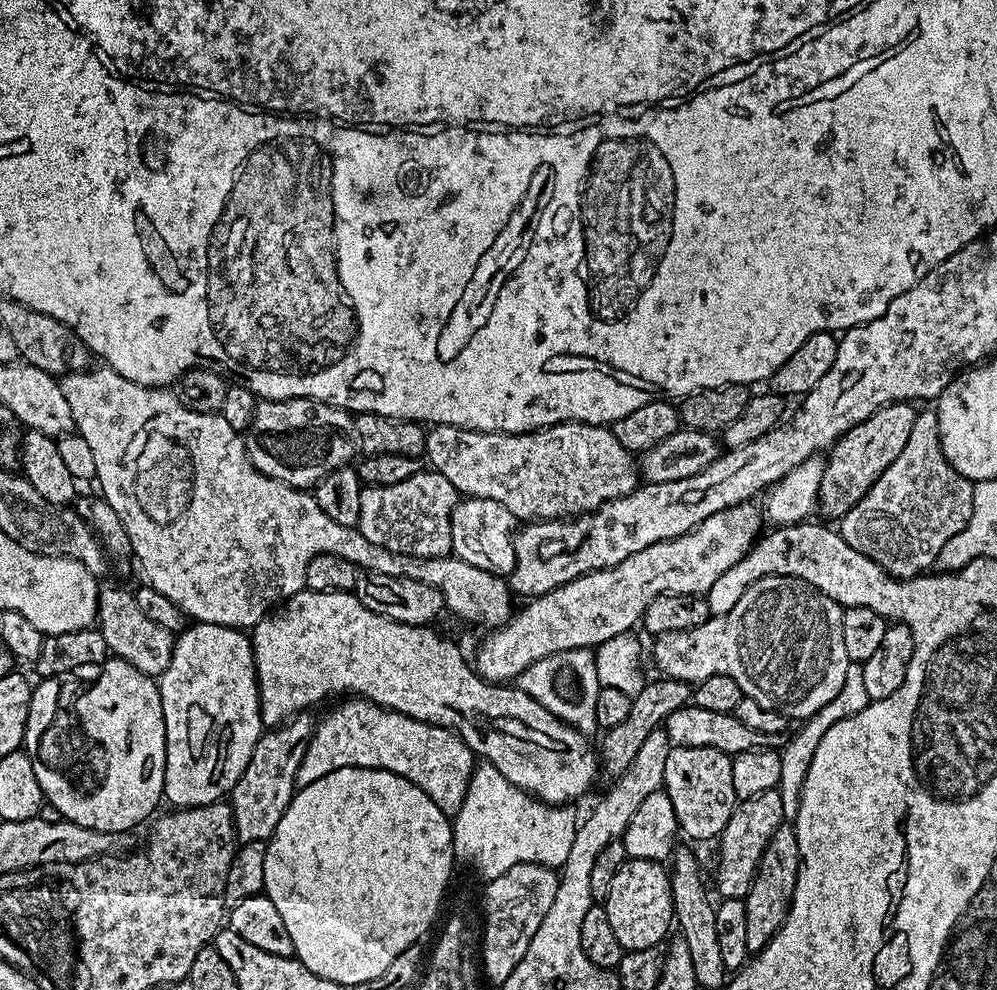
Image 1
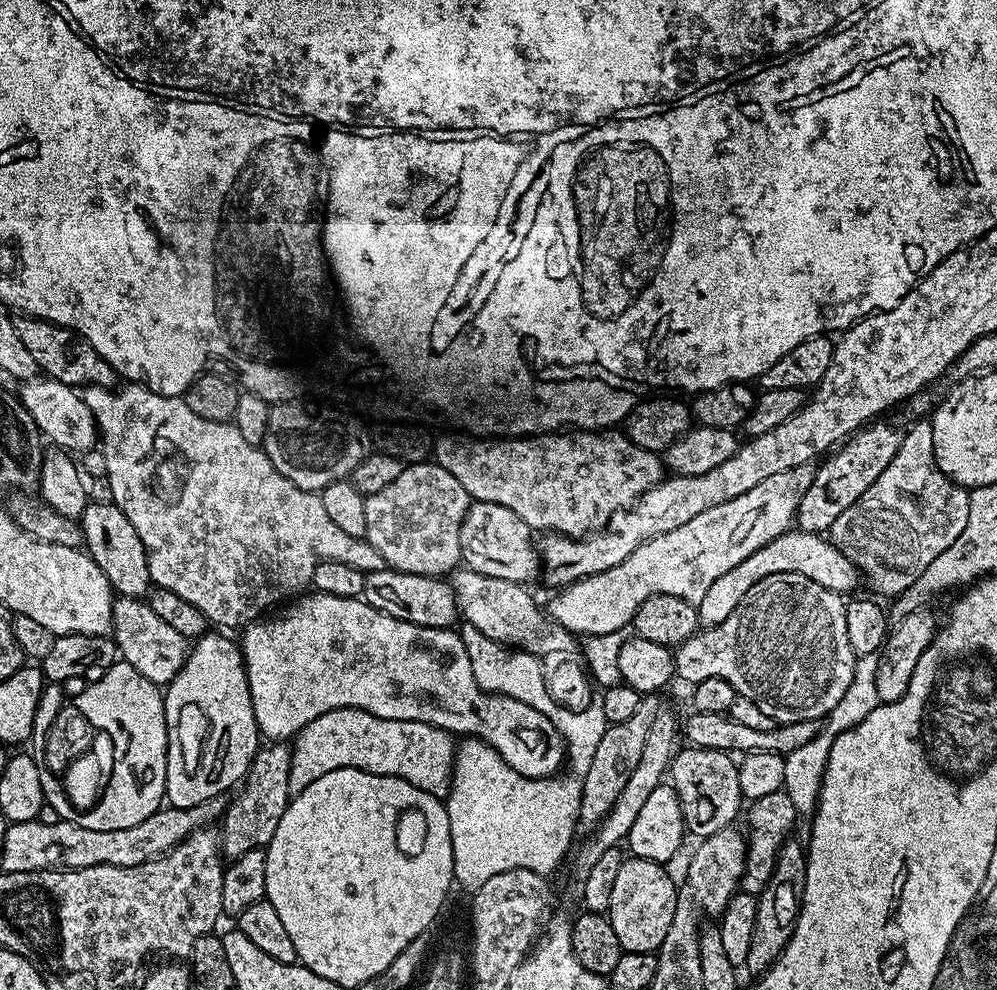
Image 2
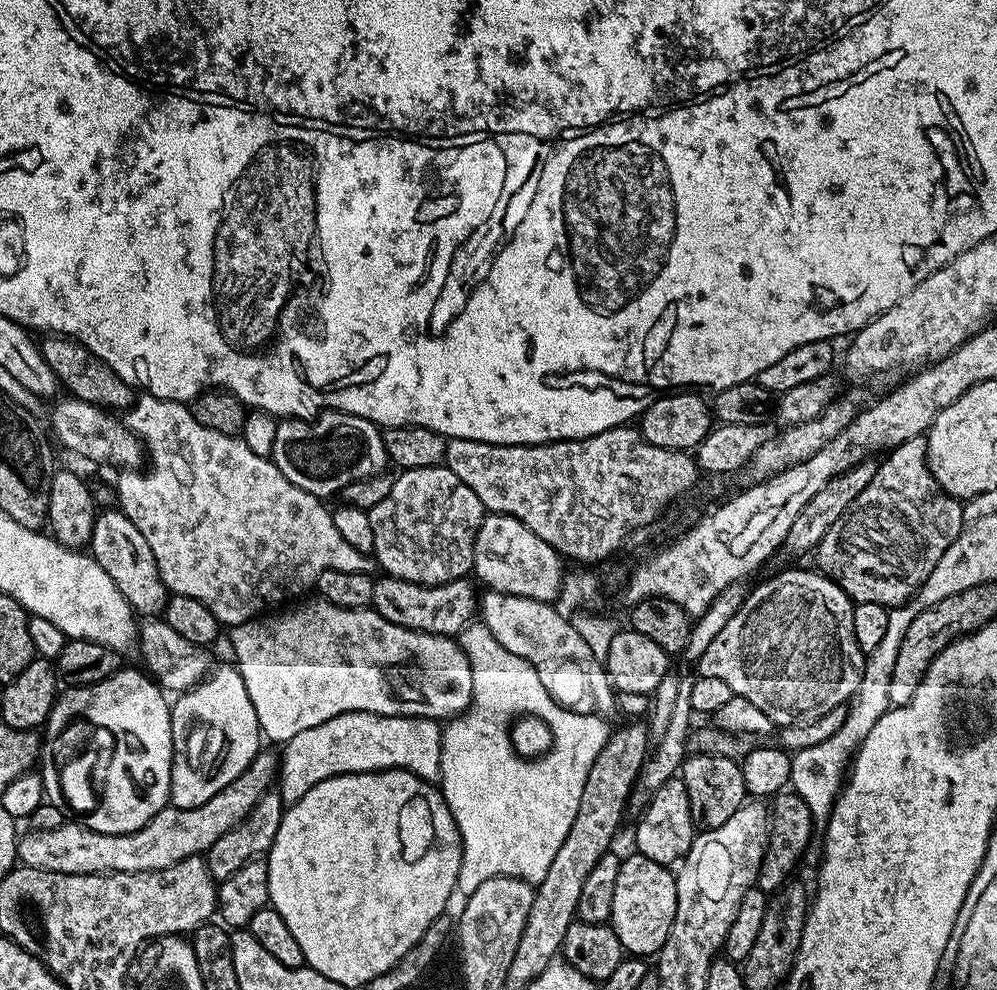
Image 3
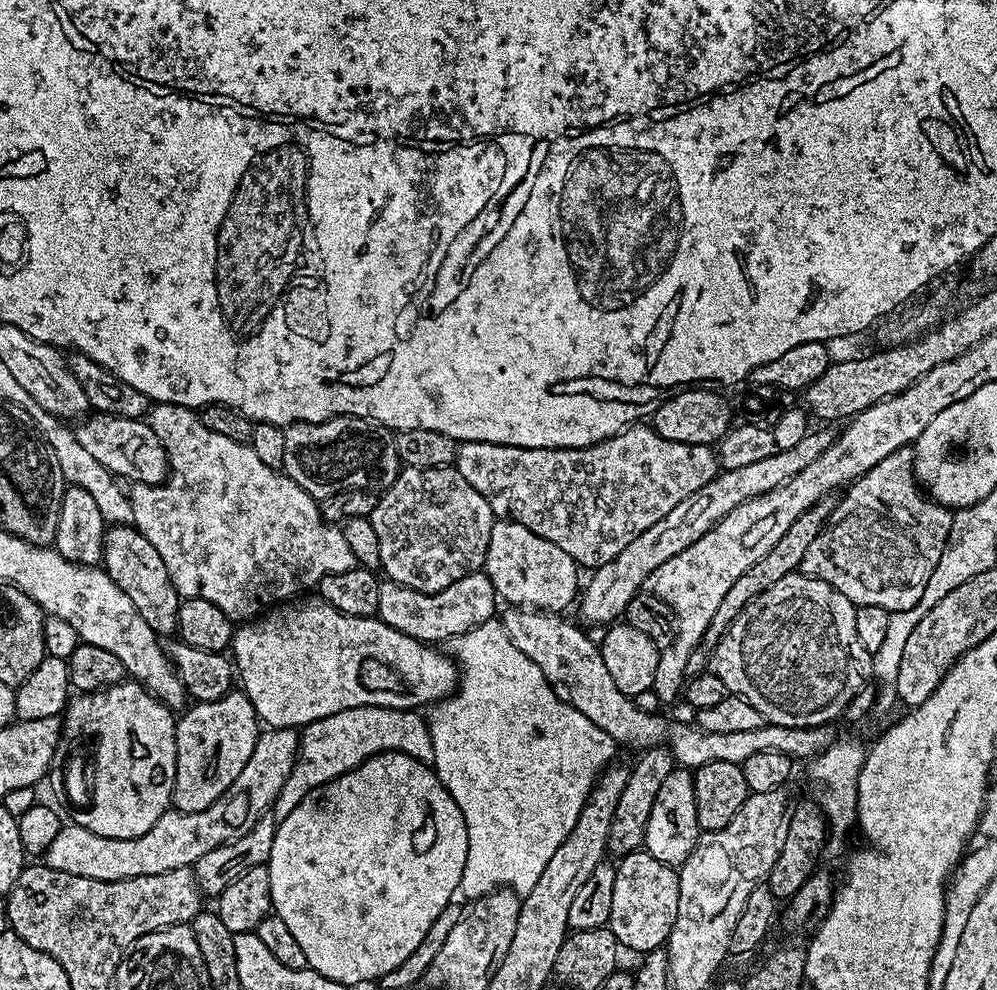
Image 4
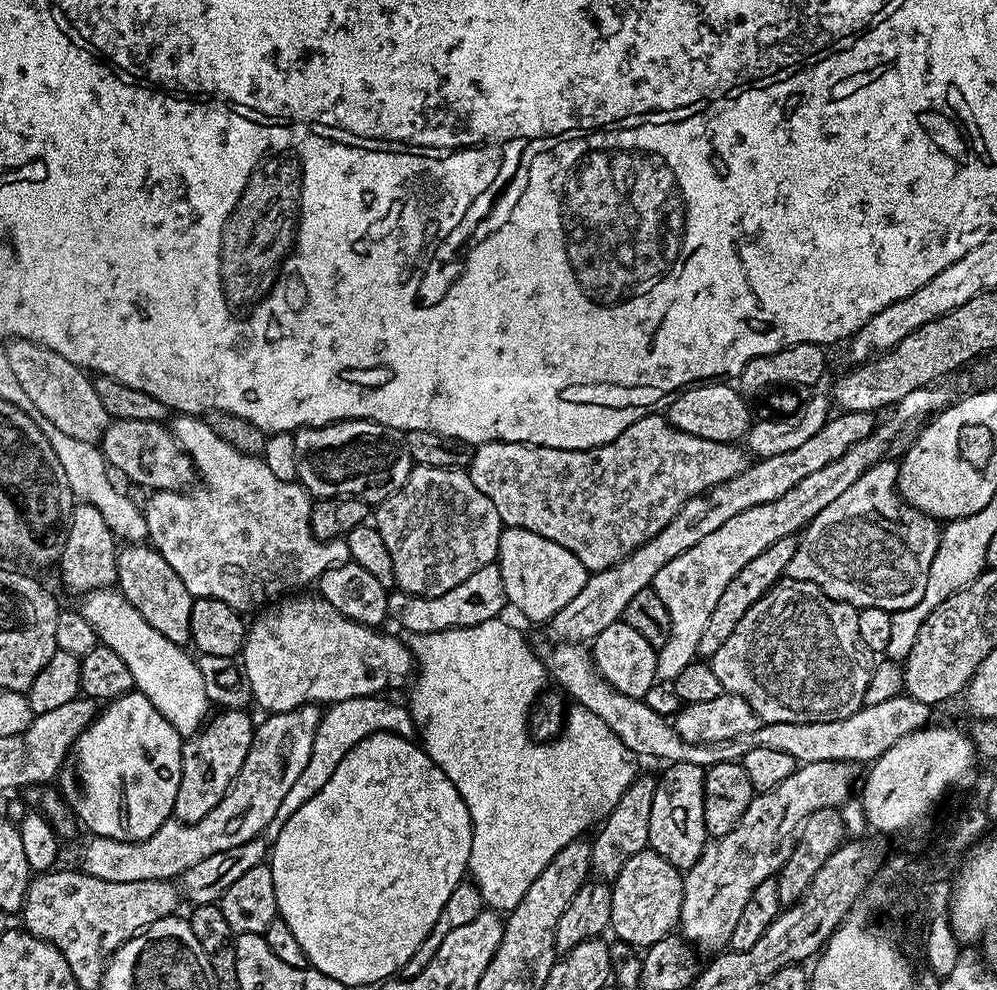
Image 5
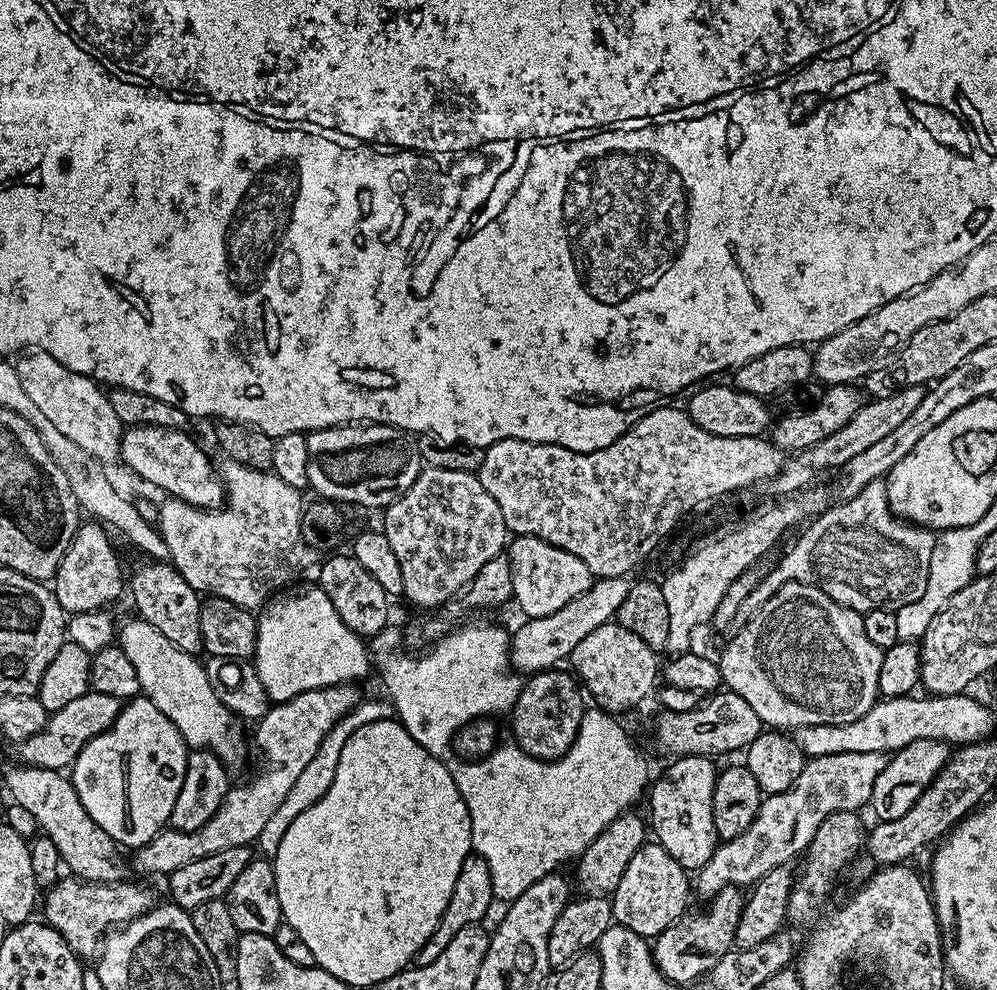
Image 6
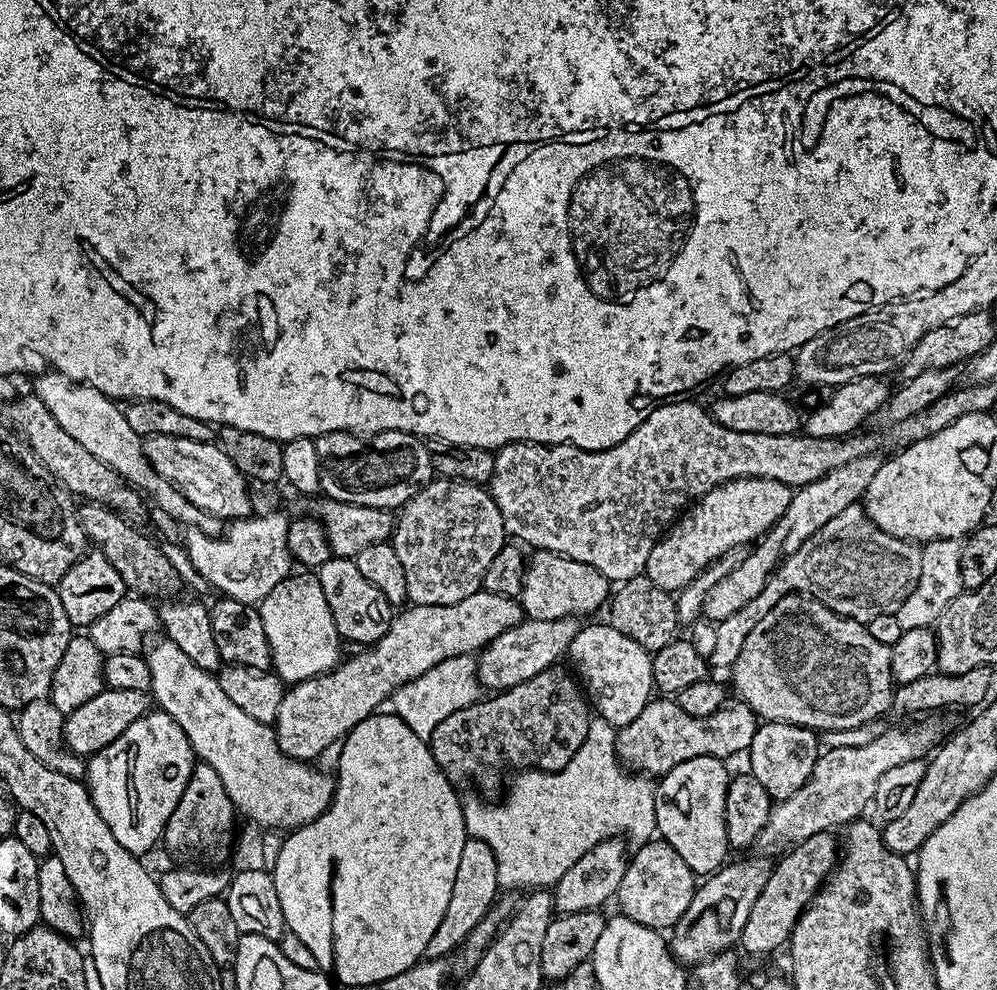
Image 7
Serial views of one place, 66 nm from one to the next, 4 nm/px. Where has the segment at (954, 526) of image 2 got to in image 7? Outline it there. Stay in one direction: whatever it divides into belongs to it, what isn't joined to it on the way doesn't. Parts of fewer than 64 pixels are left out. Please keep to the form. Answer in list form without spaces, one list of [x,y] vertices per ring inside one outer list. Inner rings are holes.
[[[859,503],[846,506],[842,514],[830,518],[822,530],[818,530],[794,554],[785,556],[780,567],[773,572],[758,598],[750,598],[738,614],[719,621],[715,625],[716,637],[712,640],[710,664],[713,669],[731,669],[732,664],[742,654],[742,646],[750,630],[784,596],[803,594],[822,602],[838,616],[867,622],[878,618],[878,614],[895,614],[902,602],[910,598],[918,578],[922,574],[921,545],[911,540],[894,538],[881,530]]]

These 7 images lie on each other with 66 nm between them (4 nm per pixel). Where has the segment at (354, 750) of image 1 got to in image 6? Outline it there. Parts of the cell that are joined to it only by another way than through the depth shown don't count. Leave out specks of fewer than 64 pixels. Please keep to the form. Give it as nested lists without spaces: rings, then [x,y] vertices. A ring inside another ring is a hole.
[[[364,698],[335,724],[330,730],[330,734],[326,734],[326,738],[322,738],[322,746],[318,746],[318,754],[314,754],[314,758],[310,758],[306,770],[302,770],[302,774],[298,774],[298,782],[294,782],[294,786],[290,786],[290,794],[286,794],[286,798],[282,798],[282,806],[278,806],[278,810],[274,810],[270,822],[266,822],[266,826],[262,826],[262,834],[258,841],[258,852],[260,848],[259,855],[261,857],[275,858],[278,854],[278,846],[282,846],[282,838],[285,836],[286,830],[290,830],[290,822],[294,822],[294,818],[298,818],[298,814],[302,814],[302,810],[310,810],[310,806],[314,806],[314,802],[318,802],[318,798],[322,798],[322,794],[326,794],[326,790],[330,790],[330,782],[334,782],[334,770],[338,770],[338,758],[342,758],[342,746],[346,746],[346,738],[350,738],[350,734],[354,734],[354,730],[358,730],[358,726],[366,726],[370,722],[379,720],[390,720],[393,719],[393,716],[394,709],[387,699],[368,700],[368,698]]]

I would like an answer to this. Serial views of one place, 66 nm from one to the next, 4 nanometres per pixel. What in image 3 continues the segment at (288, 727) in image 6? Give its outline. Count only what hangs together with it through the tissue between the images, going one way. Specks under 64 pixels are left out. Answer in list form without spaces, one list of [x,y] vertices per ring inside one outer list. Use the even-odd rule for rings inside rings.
[[[261,750],[256,753],[250,766],[246,766],[246,770],[242,770],[242,774],[238,774],[238,778],[234,778],[234,782],[230,782],[230,786],[226,786],[221,792],[214,794],[214,798],[210,798],[210,802],[206,802],[202,806],[163,808],[158,814],[154,814],[154,818],[150,818],[150,822],[146,822],[146,826],[142,826],[137,832],[127,832],[126,834],[102,834],[98,830],[90,830],[86,826],[71,822],[66,822],[54,830],[29,831],[28,836],[19,837],[16,845],[16,858],[25,868],[41,868],[47,872],[61,872],[62,874],[153,872],[169,868],[191,856],[207,853],[208,848],[214,846],[214,842],[218,842],[218,838],[222,838],[222,834],[226,834],[226,830],[237,828],[248,817],[250,810],[254,810],[254,806],[264,797],[265,792],[273,787],[277,776],[277,753]]]

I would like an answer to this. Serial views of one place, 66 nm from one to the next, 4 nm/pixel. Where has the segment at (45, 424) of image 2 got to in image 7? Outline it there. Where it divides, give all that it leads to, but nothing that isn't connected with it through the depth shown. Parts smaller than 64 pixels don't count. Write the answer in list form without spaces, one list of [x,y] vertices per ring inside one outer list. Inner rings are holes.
[[[158,434],[144,440],[144,453],[157,474],[166,478],[166,482],[174,485],[189,502],[203,512],[209,512],[221,522],[253,515],[252,496],[248,493],[250,481],[241,474],[238,466],[234,466],[234,462],[230,462],[230,458],[226,458],[219,443]]]

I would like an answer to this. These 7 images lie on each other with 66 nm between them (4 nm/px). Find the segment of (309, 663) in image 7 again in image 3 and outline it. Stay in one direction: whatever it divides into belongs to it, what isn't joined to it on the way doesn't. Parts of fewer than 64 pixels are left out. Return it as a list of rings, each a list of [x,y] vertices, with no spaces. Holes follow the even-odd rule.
[[[313,598],[313,600],[308,600],[308,601],[307,601],[307,600],[308,600],[308,599],[305,599],[305,600],[304,600],[304,601],[303,601],[303,602],[300,602],[300,603],[304,603],[304,602],[305,602],[305,604],[300,604],[300,605],[298,605],[298,606],[297,606],[297,608],[292,608],[292,609],[290,609],[290,610],[289,610],[289,612],[280,612],[280,613],[278,613],[278,614],[277,614],[277,616],[268,616],[268,615],[272,615],[272,614],[261,614],[261,615],[259,615],[259,616],[257,616],[257,617],[256,617],[256,619],[255,619],[255,620],[247,620],[247,621],[246,621],[246,622],[242,622],[242,623],[241,623],[241,624],[237,624],[237,625],[235,625],[235,627],[233,627],[233,628],[232,628],[232,629],[231,629],[231,632],[232,632],[232,652],[233,652],[233,654],[234,654],[234,655],[236,655],[236,660],[235,660],[235,659],[234,659],[234,666],[235,666],[235,667],[236,667],[236,669],[238,669],[238,671],[240,671],[240,673],[241,673],[241,674],[242,674],[242,682],[246,682],[246,694],[250,694],[250,702],[254,702],[254,714],[258,714],[258,722],[259,722],[259,723],[260,723],[260,730],[261,730],[261,733],[262,733],[262,736],[263,736],[263,739],[264,739],[264,740],[265,740],[265,741],[268,741],[268,740],[280,740],[280,741],[279,741],[279,742],[287,742],[287,740],[289,740],[289,739],[290,739],[290,738],[294,738],[294,734],[302,734],[302,730],[310,730],[310,726],[318,726],[318,722],[326,722],[326,718],[334,718],[334,717],[335,717],[335,716],[337,716],[337,715],[338,715],[338,714],[342,714],[342,713],[343,713],[343,712],[373,712],[373,713],[374,713],[374,714],[382,714],[382,715],[383,715],[383,716],[421,716],[421,717],[422,717],[422,718],[426,718],[426,719],[427,719],[427,720],[434,720],[434,721],[437,721],[437,722],[447,722],[447,721],[449,721],[449,720],[451,720],[451,719],[452,719],[452,717],[453,717],[453,716],[458,716],[458,715],[461,715],[461,714],[463,714],[463,713],[465,713],[465,712],[467,712],[467,710],[468,710],[468,708],[469,708],[469,706],[471,706],[471,705],[472,705],[472,675],[471,675],[471,674],[470,674],[470,666],[469,666],[469,665],[468,665],[468,655],[467,655],[467,654],[465,654],[465,653],[464,653],[464,651],[462,651],[462,650],[461,650],[461,649],[460,649],[460,645],[459,645],[459,643],[457,643],[457,641],[456,641],[456,640],[455,640],[455,639],[453,639],[453,637],[450,637],[450,636],[439,636],[439,635],[438,635],[438,634],[430,634],[430,633],[429,633],[429,632],[419,632],[419,631],[418,631],[418,630],[410,630],[410,629],[409,629],[409,628],[403,628],[403,627],[402,627],[402,626],[398,626],[398,625],[397,625],[397,624],[395,624],[395,623],[394,623],[394,622],[390,622],[390,621],[389,621],[389,620],[387,620],[387,619],[386,619],[386,618],[382,618],[382,614],[378,614],[378,613],[377,613],[377,612],[376,612],[376,610],[375,610],[375,608],[373,608],[373,607],[371,607],[371,606],[369,606],[369,607],[367,607],[367,608],[339,608],[339,607],[338,607],[338,606],[334,606],[334,605],[333,605],[333,604],[332,604],[332,603],[331,603],[331,602],[329,602],[329,601],[328,601],[328,600],[321,600],[321,599],[319,599],[319,598]]]

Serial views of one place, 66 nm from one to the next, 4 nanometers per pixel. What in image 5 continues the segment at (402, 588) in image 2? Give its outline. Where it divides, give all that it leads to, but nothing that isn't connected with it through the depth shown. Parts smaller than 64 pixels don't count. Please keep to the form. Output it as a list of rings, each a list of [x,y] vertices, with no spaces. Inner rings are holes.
[[[493,562],[482,566],[478,574],[470,574],[466,582],[454,586],[454,590],[446,590],[446,594],[437,596],[411,596],[408,592],[389,591],[388,615],[404,627],[405,633],[445,632],[447,628],[465,628],[478,626],[478,622],[497,619],[506,608],[506,590],[502,586],[500,565]]]

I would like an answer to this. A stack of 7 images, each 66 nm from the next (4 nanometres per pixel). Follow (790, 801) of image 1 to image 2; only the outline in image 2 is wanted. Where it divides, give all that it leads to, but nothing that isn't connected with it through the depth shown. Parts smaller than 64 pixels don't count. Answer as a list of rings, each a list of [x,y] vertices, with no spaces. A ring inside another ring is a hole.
[[[862,656],[856,661],[854,678],[846,694],[842,694],[842,702],[830,710],[824,720],[824,728],[812,741],[807,742],[793,753],[784,756],[786,778],[783,779],[783,791],[786,792],[799,817],[810,818],[815,815],[816,800],[820,795],[821,778],[826,770],[826,762],[830,758],[830,750],[835,742],[846,730],[855,728],[868,714],[879,706],[878,686],[876,685],[876,671],[880,665],[876,656]]]

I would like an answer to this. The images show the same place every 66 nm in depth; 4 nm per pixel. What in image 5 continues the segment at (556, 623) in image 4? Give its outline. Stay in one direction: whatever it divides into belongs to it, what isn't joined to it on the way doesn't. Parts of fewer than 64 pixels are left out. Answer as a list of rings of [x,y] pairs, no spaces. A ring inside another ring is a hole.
[[[556,642],[551,646],[553,648],[546,655],[546,668],[551,679],[553,676],[560,683],[559,691],[569,701],[576,700],[572,702],[602,718],[602,722],[606,722],[606,726],[610,726],[614,734],[618,734],[618,738],[622,738],[622,742],[626,742],[626,746],[637,757],[653,756],[656,760],[673,764],[690,762],[705,770],[722,762],[743,761],[745,754],[755,748],[782,750],[782,754],[790,754],[790,758],[794,758],[797,765],[810,762],[846,762],[868,766],[882,754],[886,754],[886,750],[890,750],[890,746],[894,746],[898,738],[906,738],[906,734],[925,727],[931,721],[928,719],[933,712],[929,705],[918,702],[913,696],[901,694],[877,705],[864,705],[854,714],[850,714],[850,718],[834,722],[761,723],[758,730],[730,742],[691,744],[676,733],[675,723],[669,717],[650,710],[650,706],[646,706],[643,699],[616,692],[614,686],[604,680],[603,674],[596,668],[591,651],[584,644]]]

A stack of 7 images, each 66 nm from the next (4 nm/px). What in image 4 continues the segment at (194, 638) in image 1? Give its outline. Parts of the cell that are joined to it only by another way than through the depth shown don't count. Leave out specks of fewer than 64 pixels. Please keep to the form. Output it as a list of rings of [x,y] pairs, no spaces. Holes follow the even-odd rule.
[[[233,690],[217,700],[201,700],[191,706],[176,721],[176,777],[171,807],[177,812],[206,810],[214,803],[238,778],[262,731],[254,706],[243,691]]]

